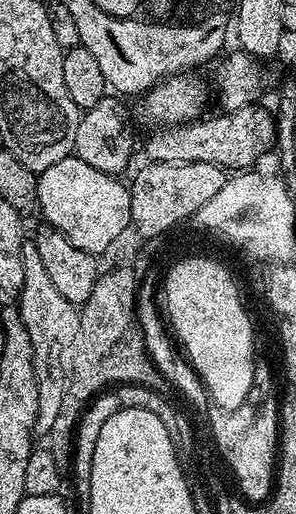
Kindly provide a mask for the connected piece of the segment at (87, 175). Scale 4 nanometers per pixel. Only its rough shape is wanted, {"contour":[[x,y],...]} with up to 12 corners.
{"contour":[[76,154],[37,177],[37,208],[100,257],[131,227],[129,189]]}

